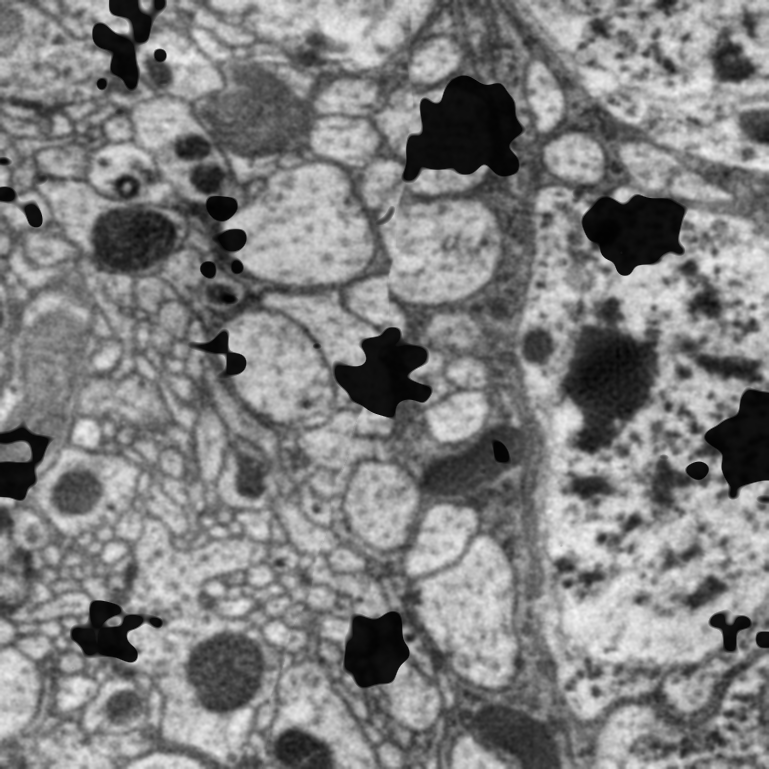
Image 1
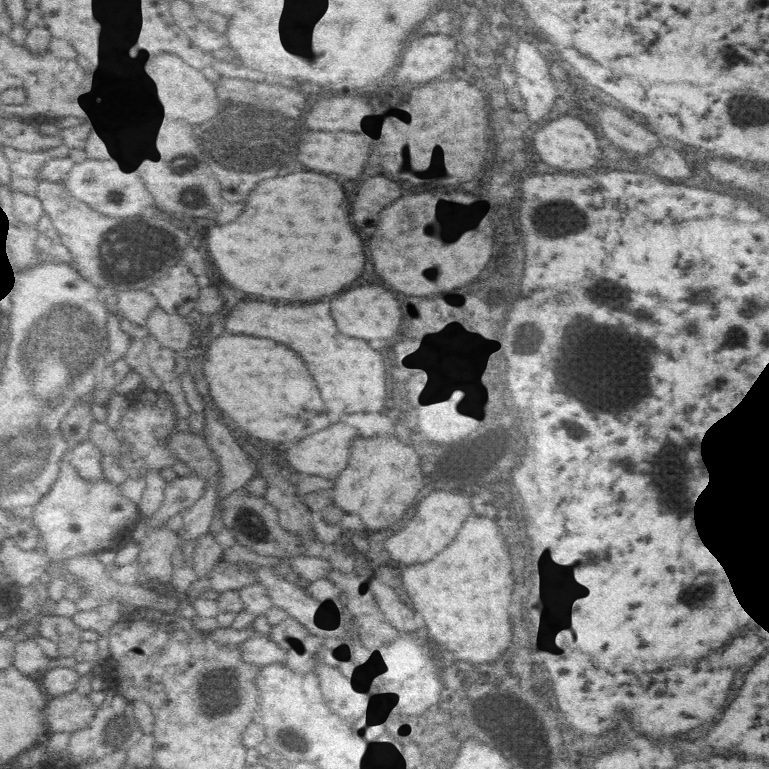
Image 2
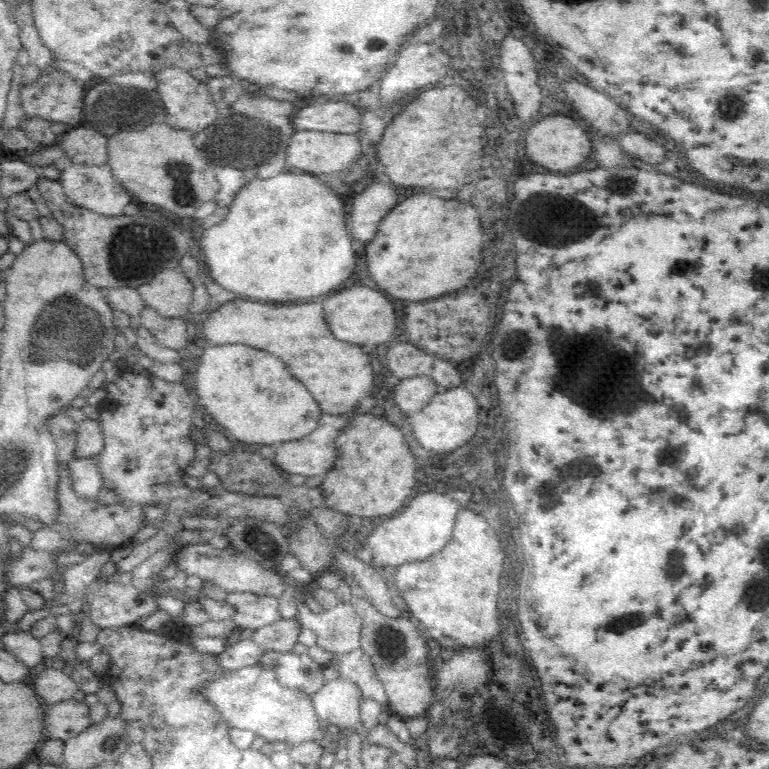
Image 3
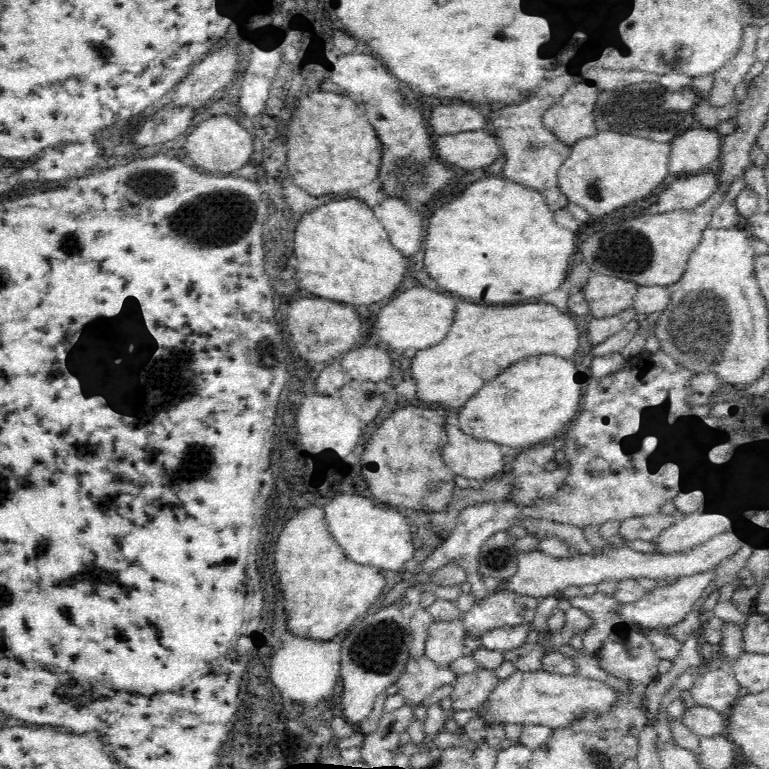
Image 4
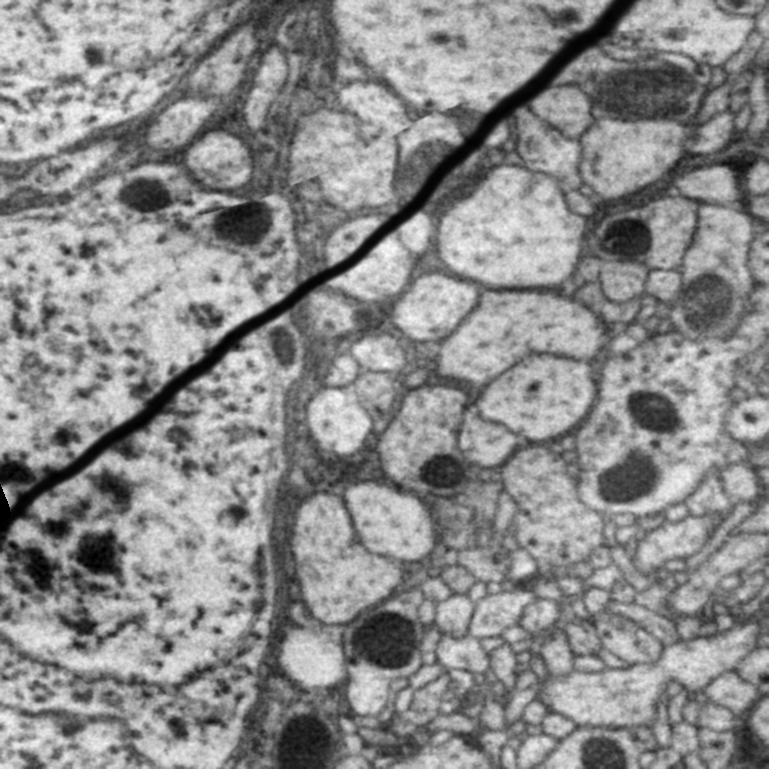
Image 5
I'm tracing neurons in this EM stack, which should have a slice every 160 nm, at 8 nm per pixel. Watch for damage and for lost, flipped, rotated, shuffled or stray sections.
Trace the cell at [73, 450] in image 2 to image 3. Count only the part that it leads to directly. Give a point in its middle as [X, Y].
[86, 482]

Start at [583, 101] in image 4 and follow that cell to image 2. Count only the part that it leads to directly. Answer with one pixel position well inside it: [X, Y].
[179, 92]

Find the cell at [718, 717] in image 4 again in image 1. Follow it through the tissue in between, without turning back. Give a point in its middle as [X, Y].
[72, 691]

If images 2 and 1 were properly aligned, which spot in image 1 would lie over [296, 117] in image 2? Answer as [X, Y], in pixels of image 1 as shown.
[298, 104]

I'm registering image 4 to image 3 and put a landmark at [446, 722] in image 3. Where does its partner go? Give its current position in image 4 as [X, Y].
[322, 722]

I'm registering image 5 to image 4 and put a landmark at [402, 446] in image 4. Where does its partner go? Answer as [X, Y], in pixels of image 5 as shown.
[409, 434]

